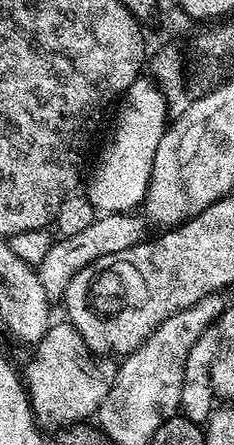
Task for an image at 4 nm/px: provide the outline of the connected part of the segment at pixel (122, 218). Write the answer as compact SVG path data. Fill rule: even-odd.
M114 212L101 214L96 218L98 220L93 220L90 224L83 225L78 232L73 232L70 236L55 241L46 250L45 257L42 258L41 264L39 263L37 268L37 277L43 282L43 290L51 298L64 297L71 278L75 278L75 274L79 270L83 270L83 266L95 262L95 258L103 258L103 254L127 250L146 239L147 224L140 215Z

